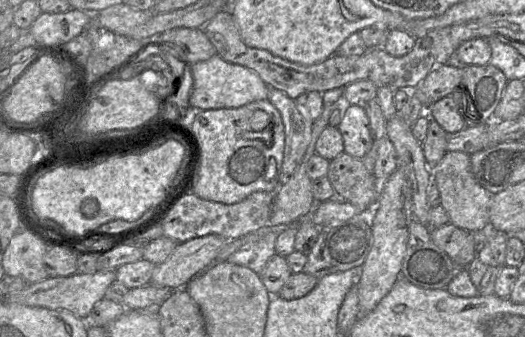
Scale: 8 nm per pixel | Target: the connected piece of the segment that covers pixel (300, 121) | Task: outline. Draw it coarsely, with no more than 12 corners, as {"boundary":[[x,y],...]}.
{"boundary":[[269,87],[285,146],[282,174],[293,175],[311,141],[314,121],[295,100]]}

